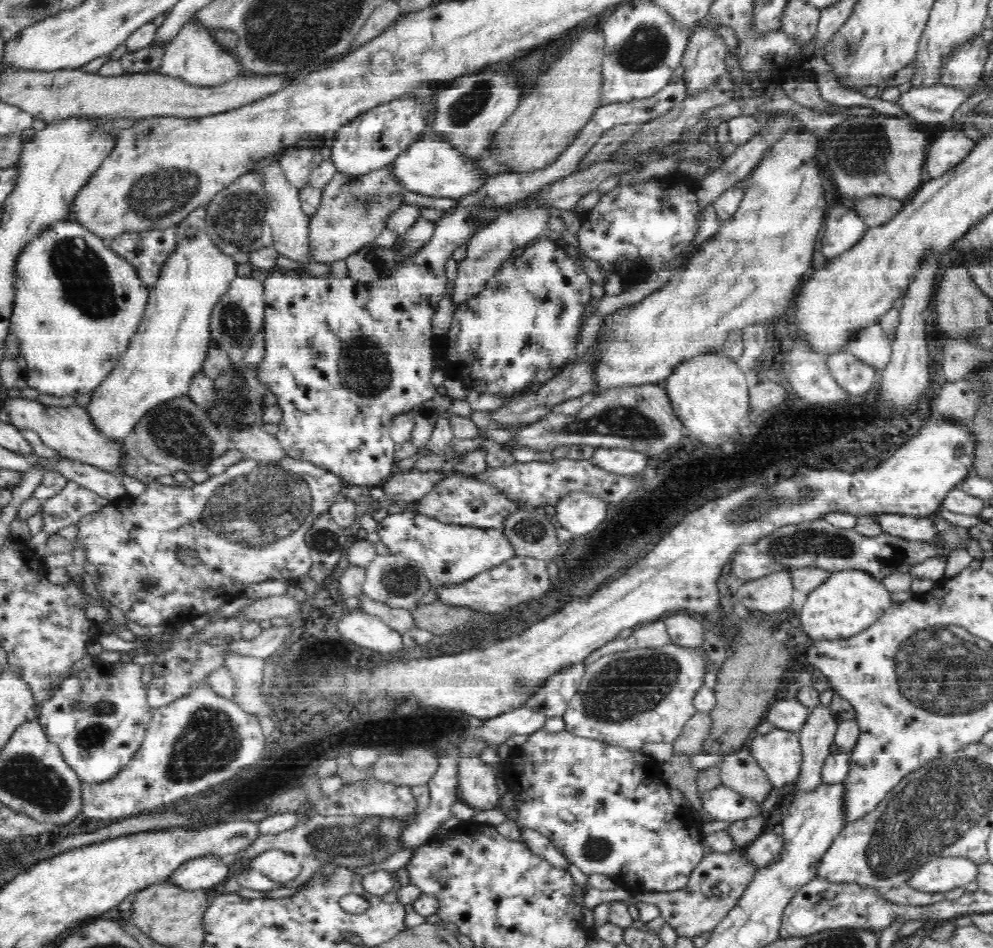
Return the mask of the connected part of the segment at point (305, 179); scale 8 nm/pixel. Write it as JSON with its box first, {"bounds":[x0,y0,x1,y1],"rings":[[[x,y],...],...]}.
{"bounds":[279,147,316,190],"rings":[[[294,147],[286,150],[279,160],[285,178],[292,187],[300,190],[310,181],[310,176],[316,168],[314,165],[314,148]]]}

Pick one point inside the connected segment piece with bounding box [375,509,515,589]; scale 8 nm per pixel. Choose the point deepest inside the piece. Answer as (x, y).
(449, 555)

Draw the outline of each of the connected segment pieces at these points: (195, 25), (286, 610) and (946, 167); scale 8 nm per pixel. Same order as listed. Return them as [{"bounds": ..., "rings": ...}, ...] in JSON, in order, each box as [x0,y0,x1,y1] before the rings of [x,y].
[{"bounds":[159,18,243,87],"rings":[[[192,18],[186,22],[176,38],[167,46],[159,73],[178,78],[192,86],[214,87],[239,77],[243,71],[234,54],[217,44],[212,30]]]},{"bounds":[238,594,300,622],"rings":[[[282,594],[282,596],[270,596],[263,600],[257,600],[251,605],[244,606],[238,615],[250,619],[250,621],[259,622],[259,620],[270,620],[270,618],[286,618],[294,613],[300,613],[300,602],[290,596],[290,594]]]},{"bounds":[925,130,975,179],"rings":[[[944,130],[940,136],[931,138],[930,151],[926,154],[925,168],[931,179],[942,177],[962,164],[974,148],[975,142],[960,130]]]}]

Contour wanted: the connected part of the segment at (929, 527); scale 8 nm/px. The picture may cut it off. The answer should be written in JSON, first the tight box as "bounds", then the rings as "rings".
{"bounds":[876,514,940,545],"rings":[[[882,514],[882,518],[876,518],[876,521],[882,526],[883,532],[908,540],[936,545],[937,536],[940,536],[933,520],[928,517],[916,518],[902,514]]]}

